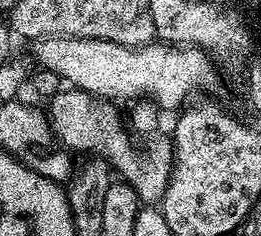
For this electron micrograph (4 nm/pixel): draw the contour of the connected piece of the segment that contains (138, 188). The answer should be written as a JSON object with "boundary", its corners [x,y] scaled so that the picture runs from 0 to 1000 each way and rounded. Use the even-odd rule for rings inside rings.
{"boundary":[[[234,377],[184,424],[184,449],[192,458],[180,453],[176,479],[184,521],[199,530],[203,572],[226,597],[234,585],[249,602],[241,614],[264,640],[375,640],[379,665],[395,669],[471,767],[502,780],[513,814],[529,814],[540,860],[625,860],[644,767],[659,758],[659,674],[667,665],[667,623],[640,581],[605,589],[571,653],[517,636],[506,623],[502,576],[510,581],[510,572],[498,564],[479,504],[471,517],[456,475],[444,470],[448,436],[410,415],[375,415],[326,381]]]}

